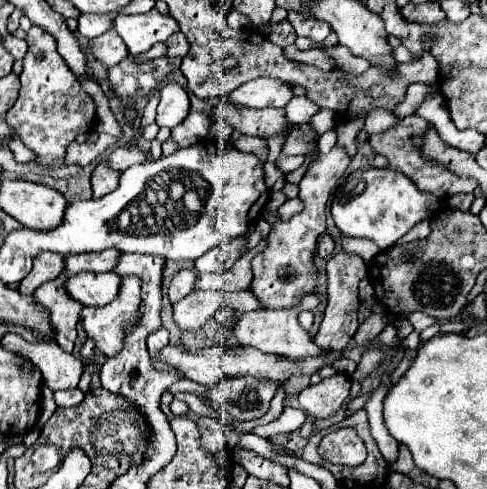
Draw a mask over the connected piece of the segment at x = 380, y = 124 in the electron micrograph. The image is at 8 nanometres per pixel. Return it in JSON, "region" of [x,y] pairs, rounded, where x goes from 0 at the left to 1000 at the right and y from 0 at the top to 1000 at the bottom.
{"region":[[[772,225],[760,233],[760,241],[752,245],[752,262],[756,262],[756,274],[776,274],[776,270],[793,270],[801,266],[805,258],[813,258],[825,241],[817,241],[813,233],[801,233],[801,229],[789,229],[789,225]]]}

